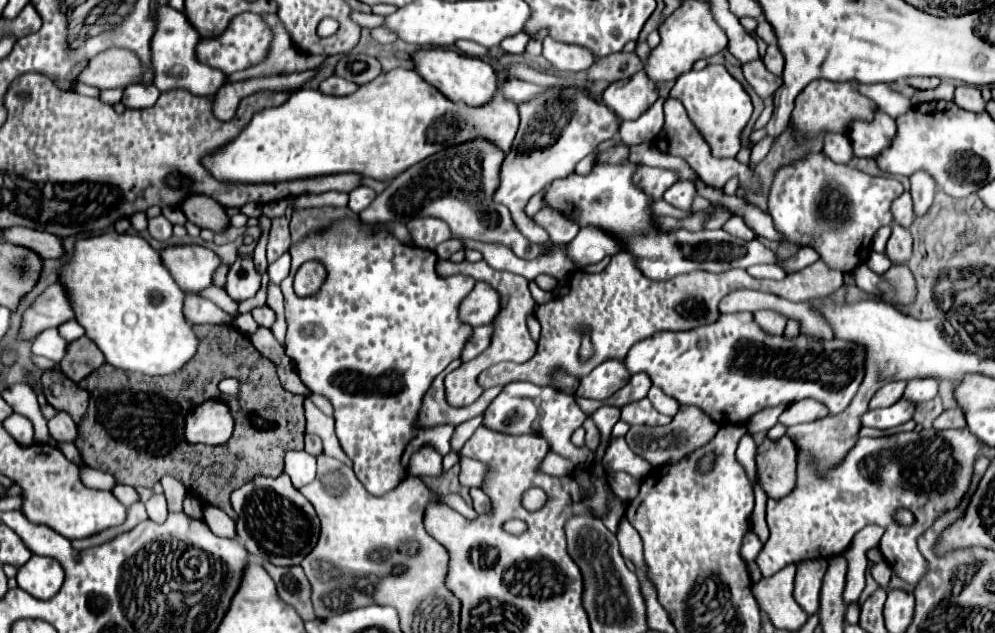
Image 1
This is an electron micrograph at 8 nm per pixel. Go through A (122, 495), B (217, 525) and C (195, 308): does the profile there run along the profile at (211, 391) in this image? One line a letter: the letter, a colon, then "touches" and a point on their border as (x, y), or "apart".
A: touches (126, 484)
B: touches (219, 508)
C: touches (213, 323)

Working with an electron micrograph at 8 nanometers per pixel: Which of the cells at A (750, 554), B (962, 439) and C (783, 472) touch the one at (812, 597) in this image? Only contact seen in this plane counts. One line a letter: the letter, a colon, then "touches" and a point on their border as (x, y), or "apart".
A: apart
B: touches (811, 559)
C: apart

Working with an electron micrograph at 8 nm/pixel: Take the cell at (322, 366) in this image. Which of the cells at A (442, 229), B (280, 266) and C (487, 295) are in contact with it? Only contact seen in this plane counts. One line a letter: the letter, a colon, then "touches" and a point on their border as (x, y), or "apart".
A: touches (423, 248)
B: touches (289, 269)
C: touches (459, 305)

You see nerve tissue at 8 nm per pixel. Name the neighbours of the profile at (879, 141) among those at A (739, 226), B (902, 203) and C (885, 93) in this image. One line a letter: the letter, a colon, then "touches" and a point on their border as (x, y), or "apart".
A: apart
B: apart
C: touches (886, 113)

